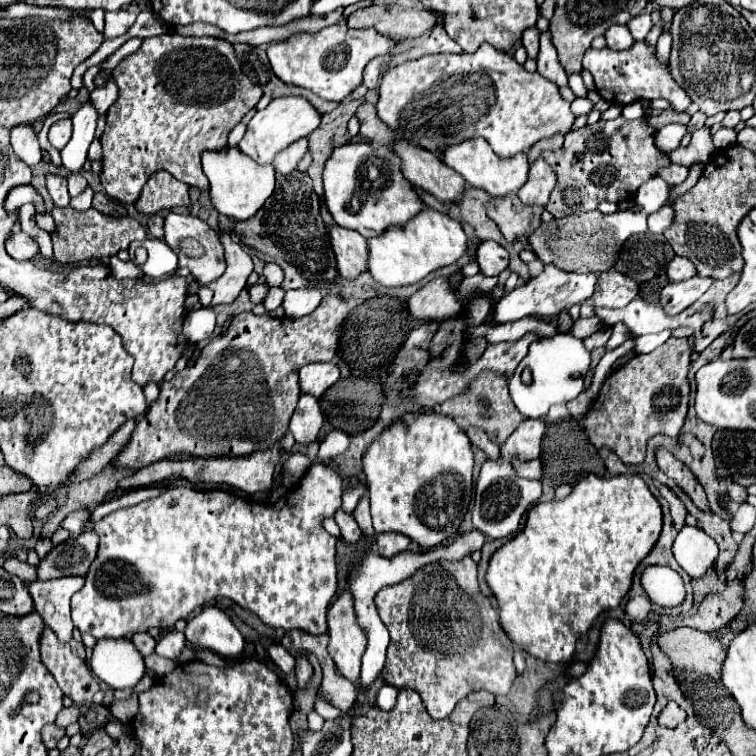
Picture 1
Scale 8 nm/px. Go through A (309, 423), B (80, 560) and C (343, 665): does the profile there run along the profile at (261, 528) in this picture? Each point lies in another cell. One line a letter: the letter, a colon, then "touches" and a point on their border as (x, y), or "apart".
A: apart
B: touches (96, 552)
C: touches (327, 611)

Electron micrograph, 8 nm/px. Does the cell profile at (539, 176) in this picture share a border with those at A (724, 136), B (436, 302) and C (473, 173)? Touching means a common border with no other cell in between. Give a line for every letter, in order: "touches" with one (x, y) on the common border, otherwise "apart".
A: apart
B: apart
C: touches (525, 181)

